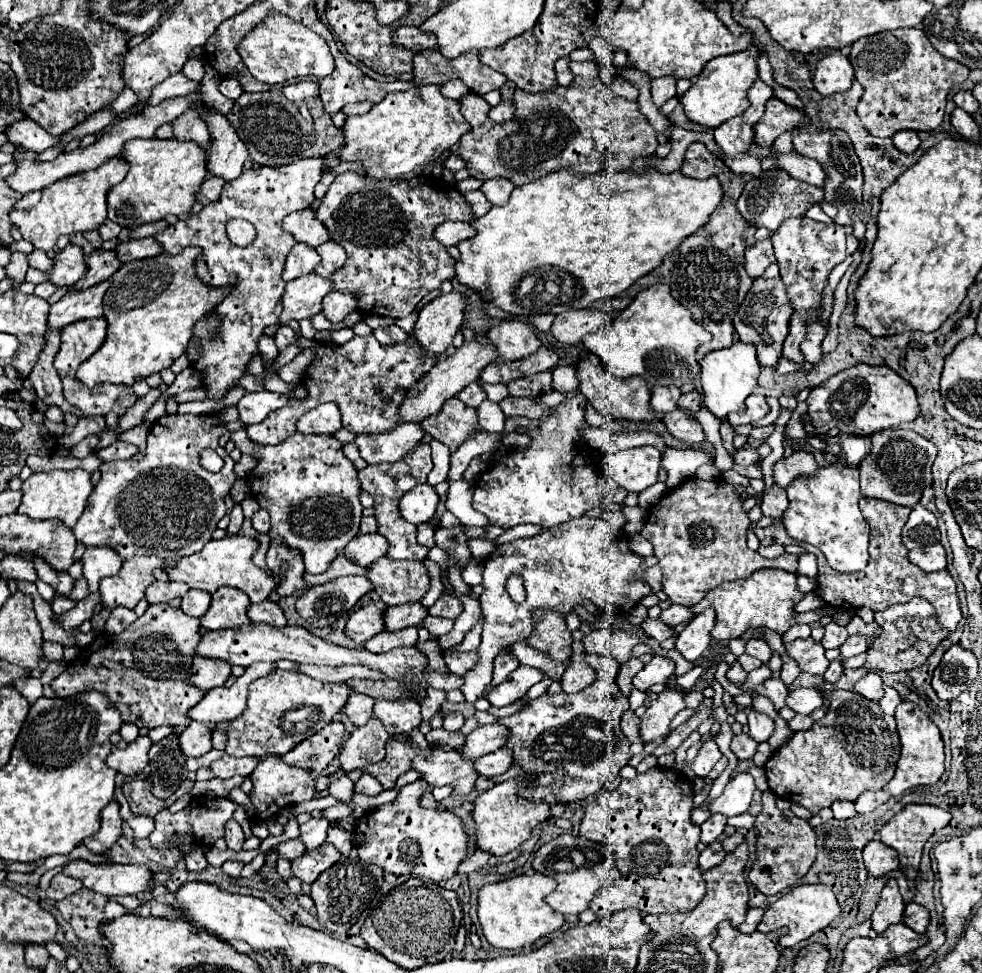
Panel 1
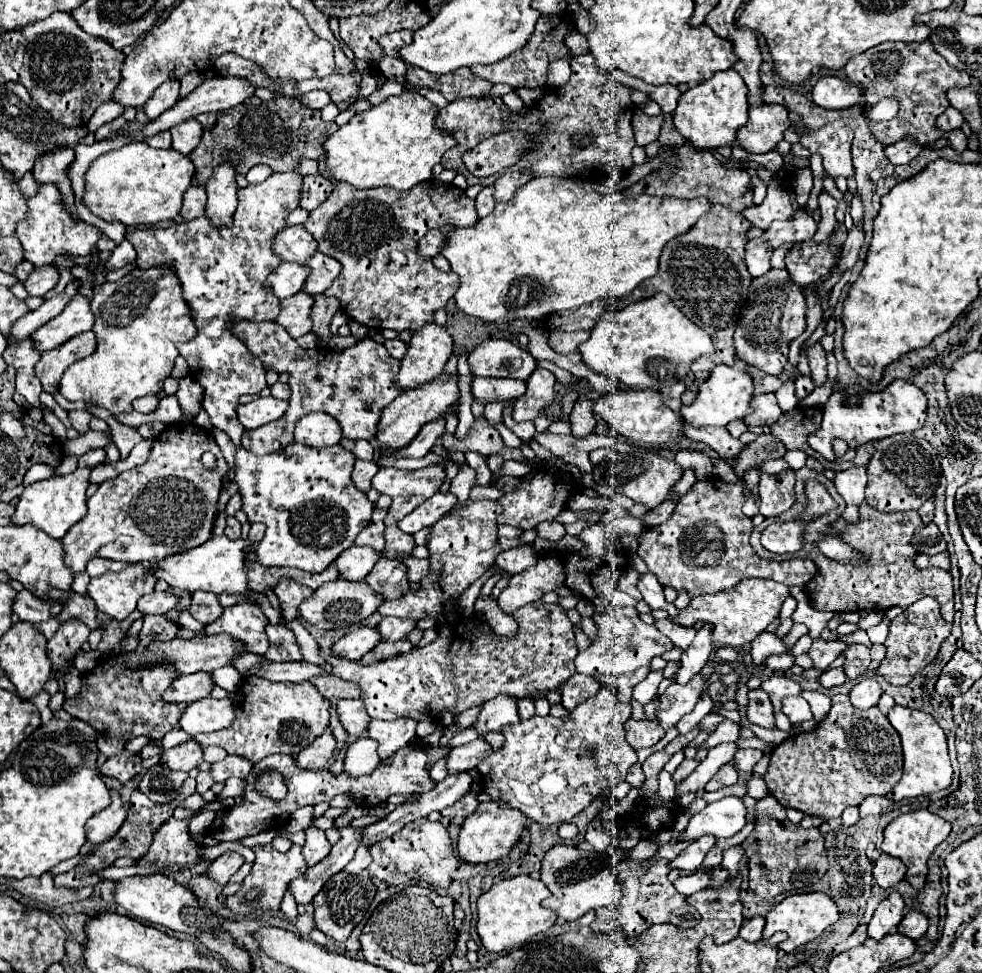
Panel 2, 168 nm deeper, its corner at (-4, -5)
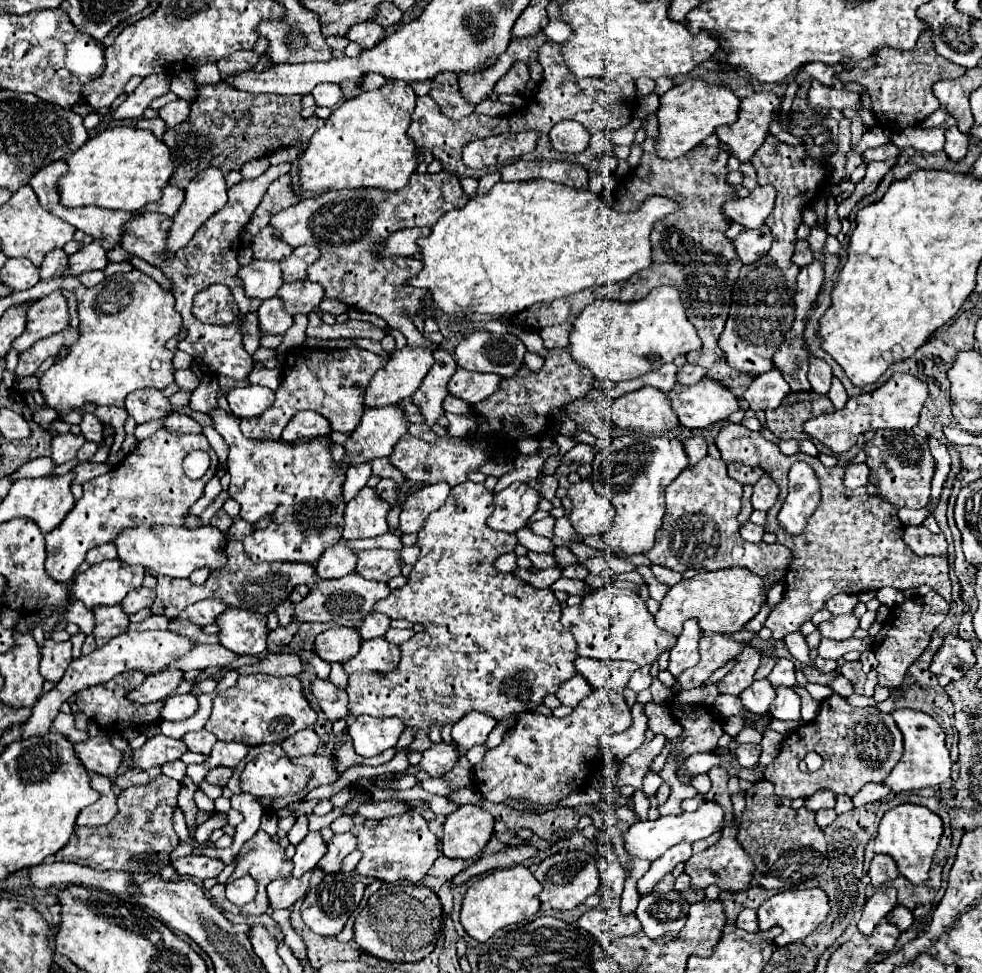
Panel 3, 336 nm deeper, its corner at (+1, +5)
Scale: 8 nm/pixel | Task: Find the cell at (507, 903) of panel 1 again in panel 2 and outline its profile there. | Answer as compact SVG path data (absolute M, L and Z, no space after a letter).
M529 875L511 877L499 881L489 891L485 891L477 901L477 933L481 943L491 953L513 951L529 943L537 933L551 929L557 921L557 913L543 909L539 897L549 897L549 889L541 879L531 879Z

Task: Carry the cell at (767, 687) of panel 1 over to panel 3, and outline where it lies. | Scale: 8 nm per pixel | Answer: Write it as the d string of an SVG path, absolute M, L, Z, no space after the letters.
M776 659L776 665L772 669L772 673L768 675L768 681L772 683L772 687L780 687L780 685L796 685L796 671L794 671L794 663L790 659Z

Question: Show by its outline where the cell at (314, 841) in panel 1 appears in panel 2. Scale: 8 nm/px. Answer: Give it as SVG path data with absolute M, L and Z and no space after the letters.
M309 827L309 829L305 829L303 855L305 855L307 865L315 865L315 863L319 863L329 851L331 851L331 843L327 841L323 829L317 829L317 827Z

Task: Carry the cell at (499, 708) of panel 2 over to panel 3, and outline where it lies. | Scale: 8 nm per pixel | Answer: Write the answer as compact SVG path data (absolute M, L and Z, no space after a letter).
M480 711L468 713L452 727L452 741L456 745L458 755L462 757L470 747L486 743L488 733L494 729L496 721Z

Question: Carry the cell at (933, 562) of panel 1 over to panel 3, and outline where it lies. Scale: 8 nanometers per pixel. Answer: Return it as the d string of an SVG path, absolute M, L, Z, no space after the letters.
M924 525L918 527L906 527L904 531L904 543L918 555L918 557L928 557L928 555L946 555L946 539L944 533L930 533Z

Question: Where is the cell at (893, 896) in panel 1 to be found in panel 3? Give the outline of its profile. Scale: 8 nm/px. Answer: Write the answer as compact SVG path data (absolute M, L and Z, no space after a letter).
M882 887L878 889L864 905L862 917L858 921L858 931L862 935L870 935L874 927L896 907L896 889L894 887Z

